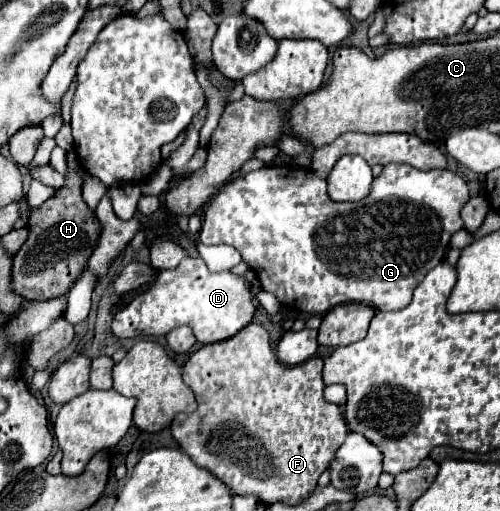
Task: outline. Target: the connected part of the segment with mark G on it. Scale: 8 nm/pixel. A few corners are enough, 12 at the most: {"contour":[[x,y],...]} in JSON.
{"contour":[[301,167],[225,183],[199,239],[281,305],[397,311],[445,259],[459,175]]}

